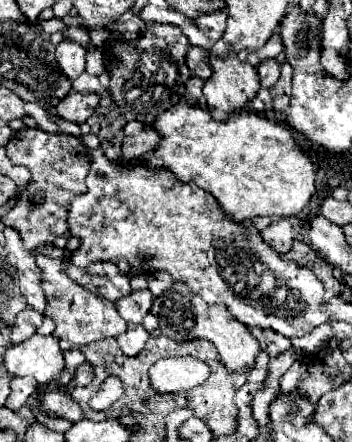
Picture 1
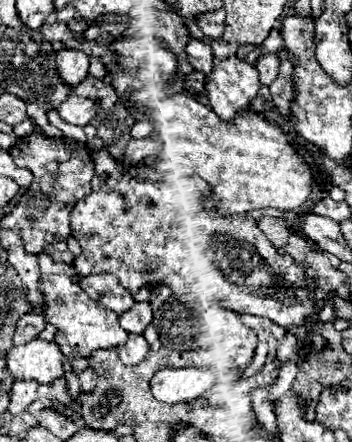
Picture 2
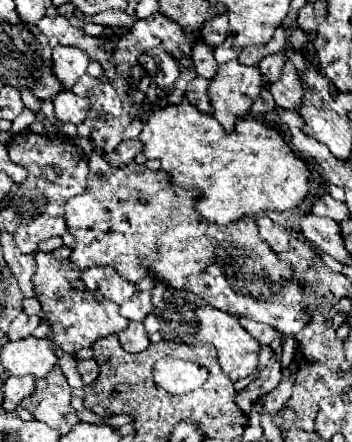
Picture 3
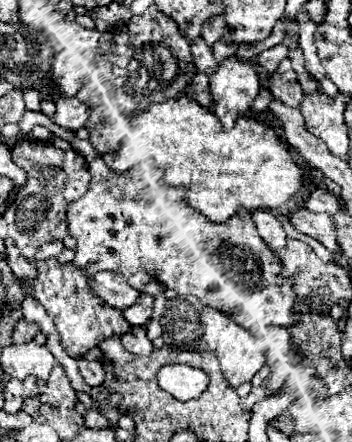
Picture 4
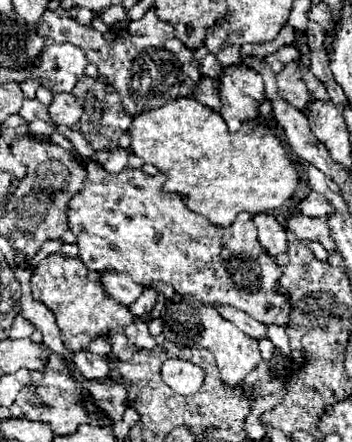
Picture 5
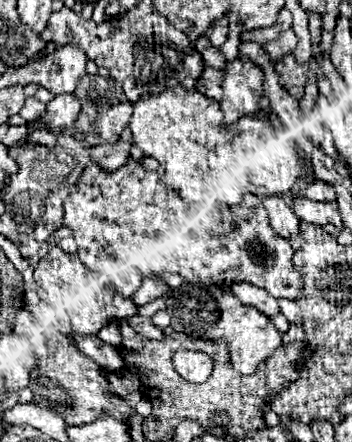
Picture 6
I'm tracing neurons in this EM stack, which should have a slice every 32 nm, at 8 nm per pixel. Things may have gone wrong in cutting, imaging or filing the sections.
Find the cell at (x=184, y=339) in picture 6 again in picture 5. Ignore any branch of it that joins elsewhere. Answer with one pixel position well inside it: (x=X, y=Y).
(x=216, y=412)

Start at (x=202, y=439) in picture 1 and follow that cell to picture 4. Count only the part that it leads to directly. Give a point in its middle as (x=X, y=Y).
(x=184, y=441)

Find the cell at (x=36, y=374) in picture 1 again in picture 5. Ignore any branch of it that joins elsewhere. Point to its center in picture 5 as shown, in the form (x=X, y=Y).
(x=11, y=355)

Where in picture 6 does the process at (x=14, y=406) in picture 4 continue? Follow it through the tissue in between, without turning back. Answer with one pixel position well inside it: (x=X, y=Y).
(x=17, y=377)

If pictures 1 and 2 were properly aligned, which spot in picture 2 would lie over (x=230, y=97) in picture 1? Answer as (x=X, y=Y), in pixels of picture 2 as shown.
(x=230, y=94)

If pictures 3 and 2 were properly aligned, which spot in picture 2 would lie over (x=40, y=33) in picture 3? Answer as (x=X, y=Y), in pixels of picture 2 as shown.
(x=42, y=40)

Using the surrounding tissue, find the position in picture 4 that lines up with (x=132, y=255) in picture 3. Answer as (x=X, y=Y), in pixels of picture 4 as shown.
(x=135, y=259)

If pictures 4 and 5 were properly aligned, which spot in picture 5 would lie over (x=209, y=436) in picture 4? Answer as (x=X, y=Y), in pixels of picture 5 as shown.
(x=206, y=430)

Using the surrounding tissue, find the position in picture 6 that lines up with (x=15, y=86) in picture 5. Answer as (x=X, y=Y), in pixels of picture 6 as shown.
(x=18, y=89)

